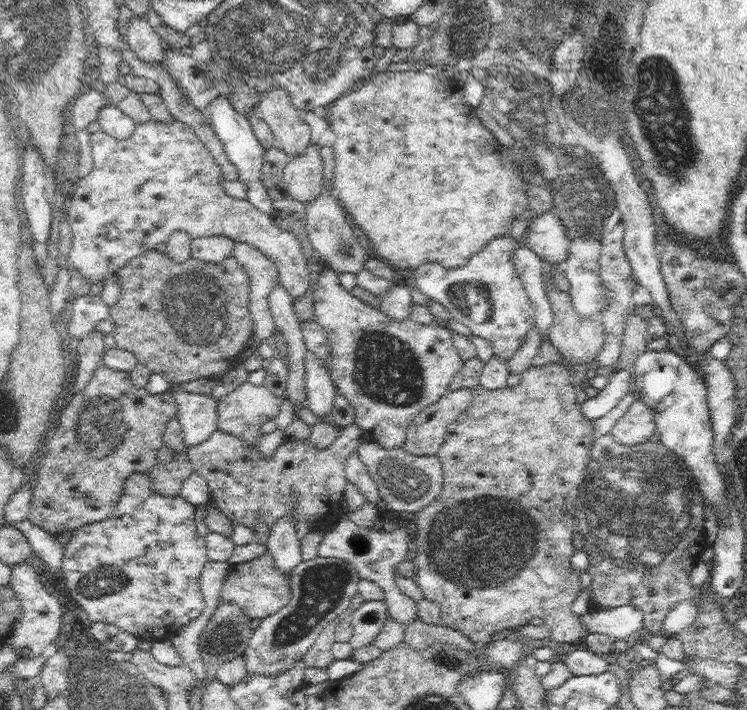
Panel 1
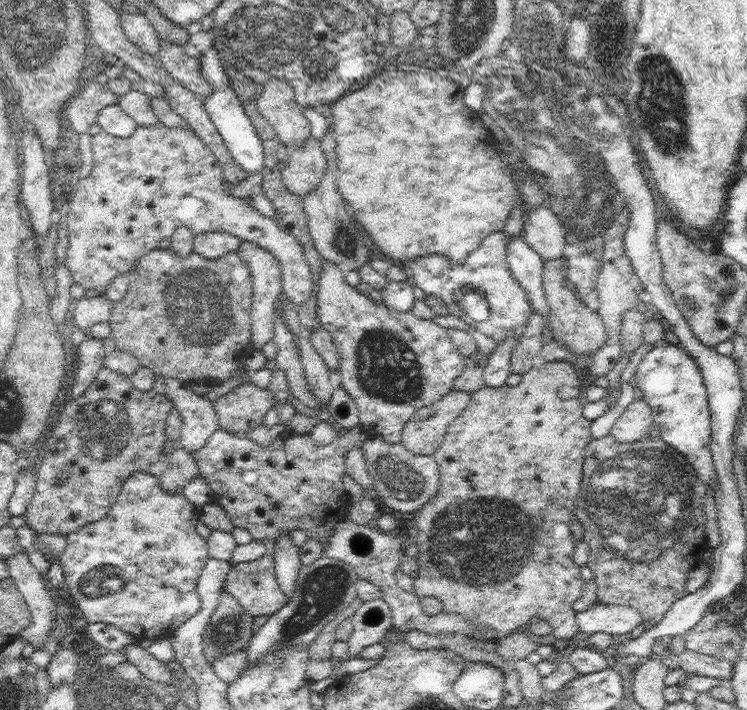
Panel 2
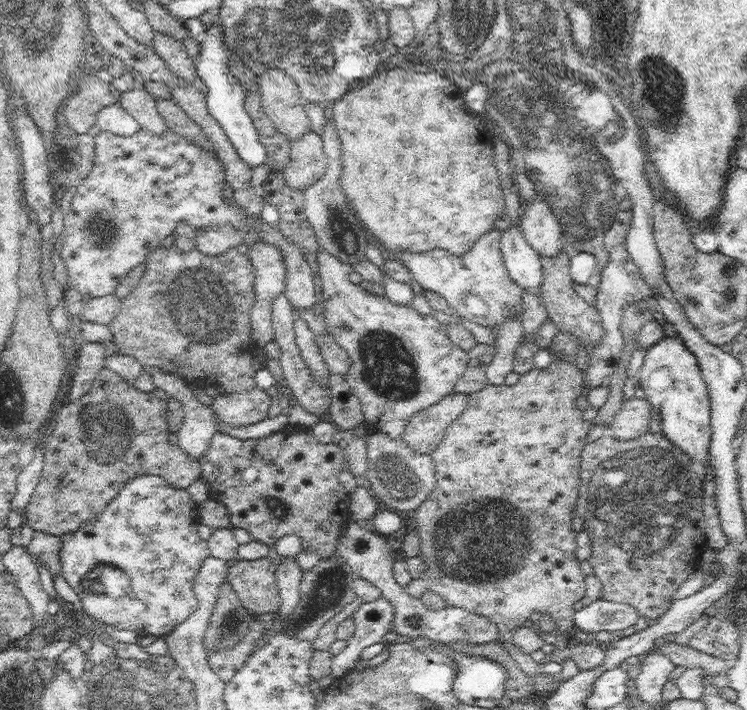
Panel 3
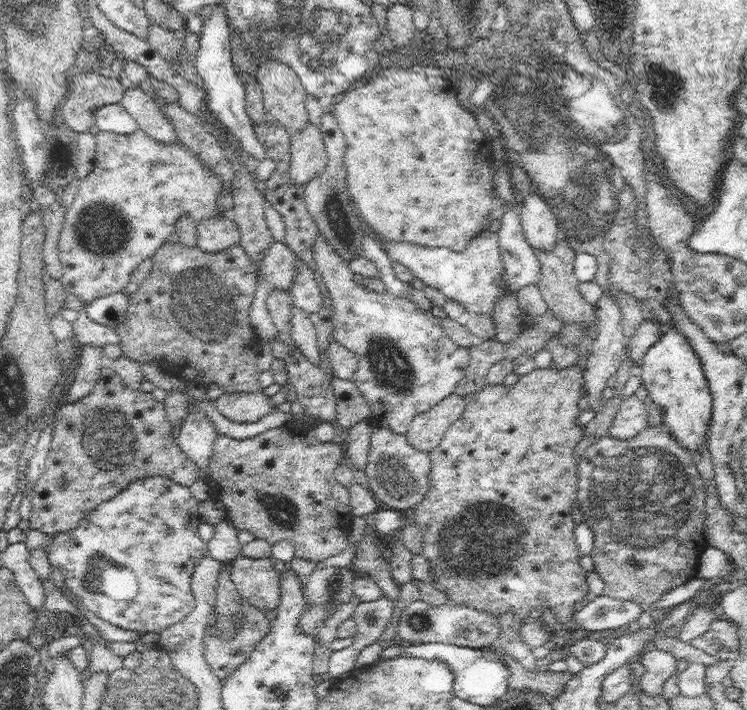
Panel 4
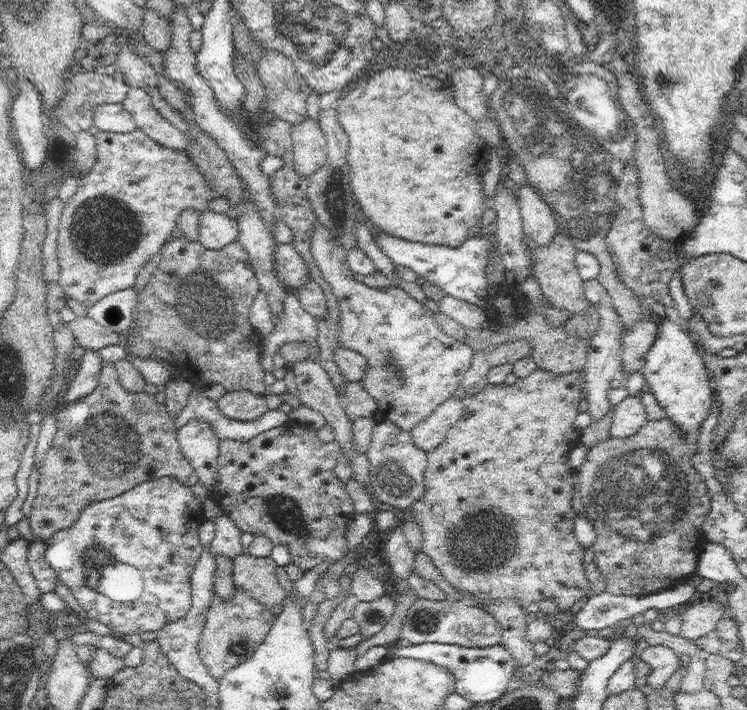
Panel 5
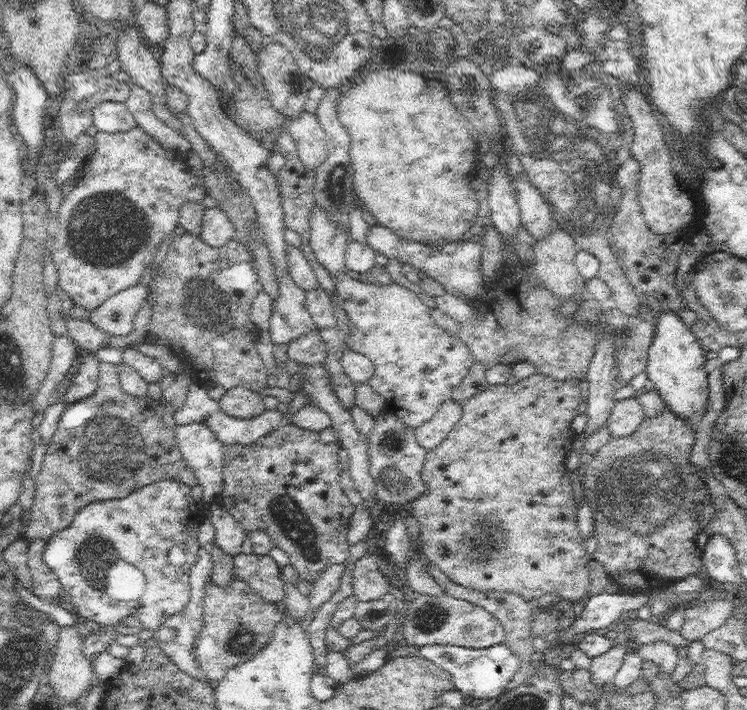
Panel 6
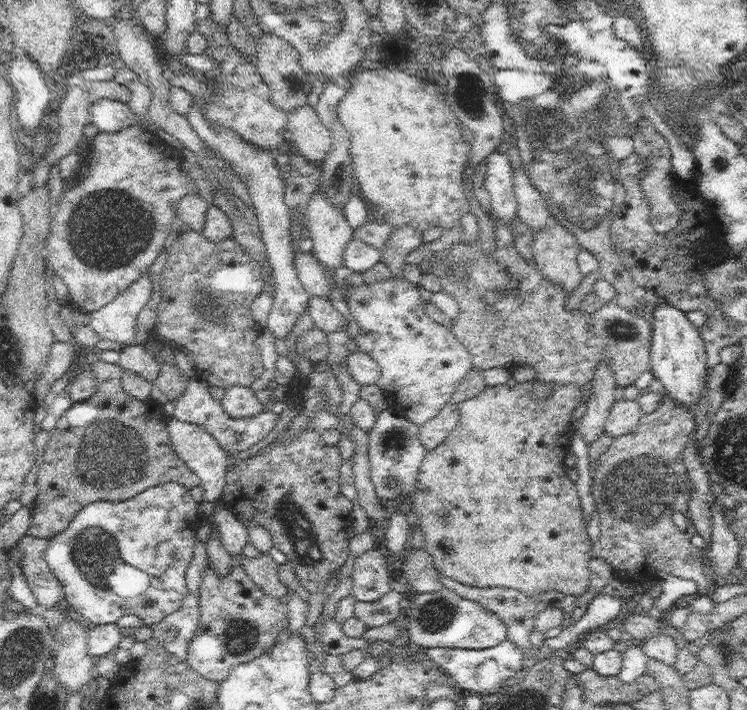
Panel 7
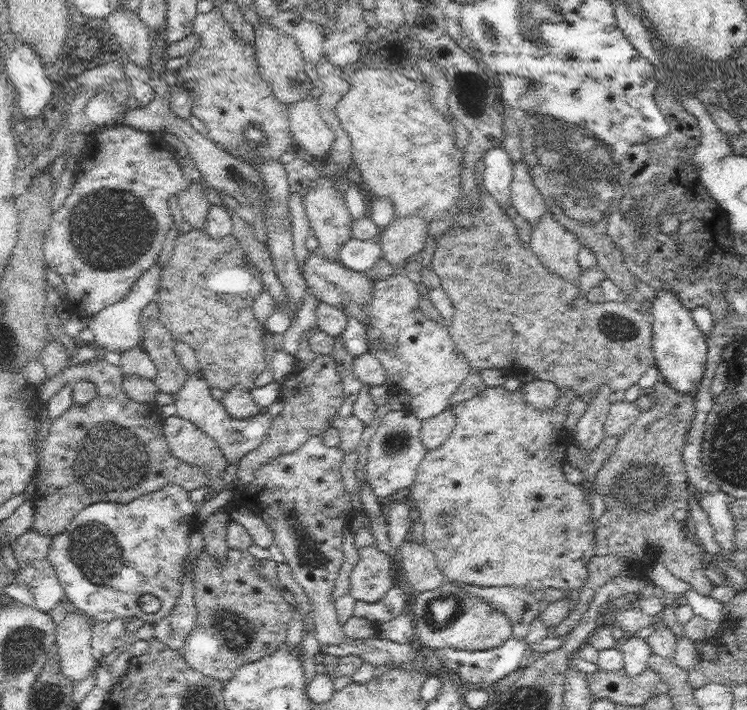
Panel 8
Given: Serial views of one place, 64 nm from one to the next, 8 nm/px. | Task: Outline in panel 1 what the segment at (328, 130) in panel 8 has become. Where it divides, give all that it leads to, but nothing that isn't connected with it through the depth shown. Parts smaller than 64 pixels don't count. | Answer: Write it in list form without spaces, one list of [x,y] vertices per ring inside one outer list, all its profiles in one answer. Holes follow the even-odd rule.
[[[310,142],[304,154],[287,155],[288,160],[283,170],[283,183],[286,190],[296,200],[305,204],[318,198],[323,187],[324,161],[322,161],[320,150],[318,145]]]

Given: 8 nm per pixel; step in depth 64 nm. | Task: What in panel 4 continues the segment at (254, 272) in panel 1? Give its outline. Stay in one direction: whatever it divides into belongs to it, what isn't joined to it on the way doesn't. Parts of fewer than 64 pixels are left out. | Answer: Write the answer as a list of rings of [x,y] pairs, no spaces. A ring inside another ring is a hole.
[[[272,241],[263,252],[259,262],[256,292],[249,310],[251,326],[261,343],[270,342],[279,335],[272,323],[267,298],[275,288],[288,291],[292,286],[297,273],[296,259],[298,259],[296,252],[282,241]]]

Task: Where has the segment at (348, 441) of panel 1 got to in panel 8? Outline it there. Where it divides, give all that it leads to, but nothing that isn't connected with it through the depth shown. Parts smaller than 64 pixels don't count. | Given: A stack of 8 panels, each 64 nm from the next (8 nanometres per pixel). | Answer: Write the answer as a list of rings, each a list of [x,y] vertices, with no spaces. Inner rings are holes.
[[[314,435],[300,448],[291,453],[276,455],[264,463],[250,486],[235,480],[232,486],[231,504],[248,508],[258,515],[273,532],[275,544],[285,556],[285,563],[292,569],[293,578],[309,596],[314,607],[314,636],[321,652],[338,658],[356,655],[374,666],[398,665],[415,668],[420,654],[426,653],[416,643],[400,644],[387,639],[370,637],[348,638],[338,623],[334,600],[331,599],[335,580],[345,559],[343,553],[344,533],[354,517],[350,493],[344,489],[340,471],[345,452],[338,447],[323,443],[323,437]]]

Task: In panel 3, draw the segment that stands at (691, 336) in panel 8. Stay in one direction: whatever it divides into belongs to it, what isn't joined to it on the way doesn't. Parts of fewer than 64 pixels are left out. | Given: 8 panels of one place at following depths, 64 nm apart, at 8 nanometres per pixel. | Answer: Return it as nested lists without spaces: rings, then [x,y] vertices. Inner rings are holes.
[[[664,338],[648,348],[644,364],[639,369],[639,393],[651,403],[653,414],[660,416],[662,431],[666,438],[683,450],[692,460],[694,466],[706,467],[710,464],[709,444],[711,441],[711,401],[705,380],[702,377],[698,361],[692,352],[678,338]]]

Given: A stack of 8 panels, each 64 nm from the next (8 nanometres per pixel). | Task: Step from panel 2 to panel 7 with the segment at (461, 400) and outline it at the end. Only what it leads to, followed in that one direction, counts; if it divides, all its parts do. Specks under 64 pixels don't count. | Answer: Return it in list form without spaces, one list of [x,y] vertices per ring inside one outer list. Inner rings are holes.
[[[448,402],[434,419],[419,427],[419,437],[421,443],[432,451],[456,428],[459,423],[460,414],[456,408],[455,402]]]

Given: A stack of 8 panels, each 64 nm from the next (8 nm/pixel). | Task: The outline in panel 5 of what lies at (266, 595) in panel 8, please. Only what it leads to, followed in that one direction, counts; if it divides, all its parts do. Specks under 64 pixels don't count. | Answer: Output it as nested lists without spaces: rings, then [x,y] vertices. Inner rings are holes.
[[[239,586],[235,587],[235,595],[227,602],[223,602],[213,589],[211,605],[197,649],[209,673],[216,680],[219,681],[231,668],[250,659],[260,643],[264,642],[276,620],[271,607],[260,604]]]

